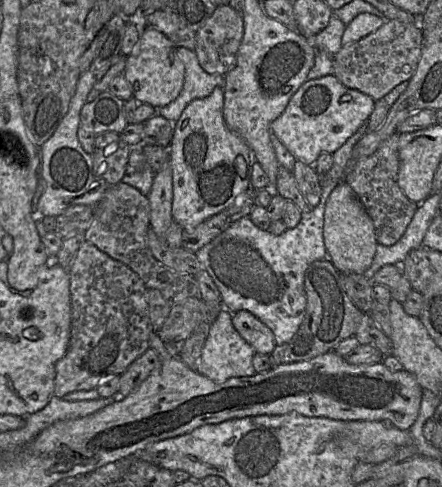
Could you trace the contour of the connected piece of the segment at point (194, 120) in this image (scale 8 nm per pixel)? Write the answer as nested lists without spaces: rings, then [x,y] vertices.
[[[216,87],[203,99],[191,101],[174,124],[169,145],[172,170],[172,218],[183,230],[193,230],[231,207],[250,186],[250,147],[228,129],[223,118],[224,92]]]

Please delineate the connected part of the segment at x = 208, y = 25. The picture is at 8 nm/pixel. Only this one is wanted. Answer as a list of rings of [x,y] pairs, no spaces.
[[[229,5],[217,6],[196,31],[194,52],[208,74],[225,76],[235,65],[244,34],[242,14]]]

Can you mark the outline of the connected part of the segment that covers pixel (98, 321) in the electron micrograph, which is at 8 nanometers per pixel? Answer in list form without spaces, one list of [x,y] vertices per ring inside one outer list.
[[[85,241],[78,250],[68,274],[71,295],[71,336],[65,355],[55,367],[54,396],[58,398],[75,391],[96,389],[104,379],[125,373],[130,365],[149,349],[149,338],[153,332],[147,303],[148,288],[128,266]]]

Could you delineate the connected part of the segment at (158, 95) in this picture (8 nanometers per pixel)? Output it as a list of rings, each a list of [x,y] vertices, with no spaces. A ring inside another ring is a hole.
[[[146,26],[132,52],[126,58],[123,75],[131,85],[133,97],[143,103],[162,108],[173,102],[180,94],[185,68],[176,52],[176,46],[157,29]]]

